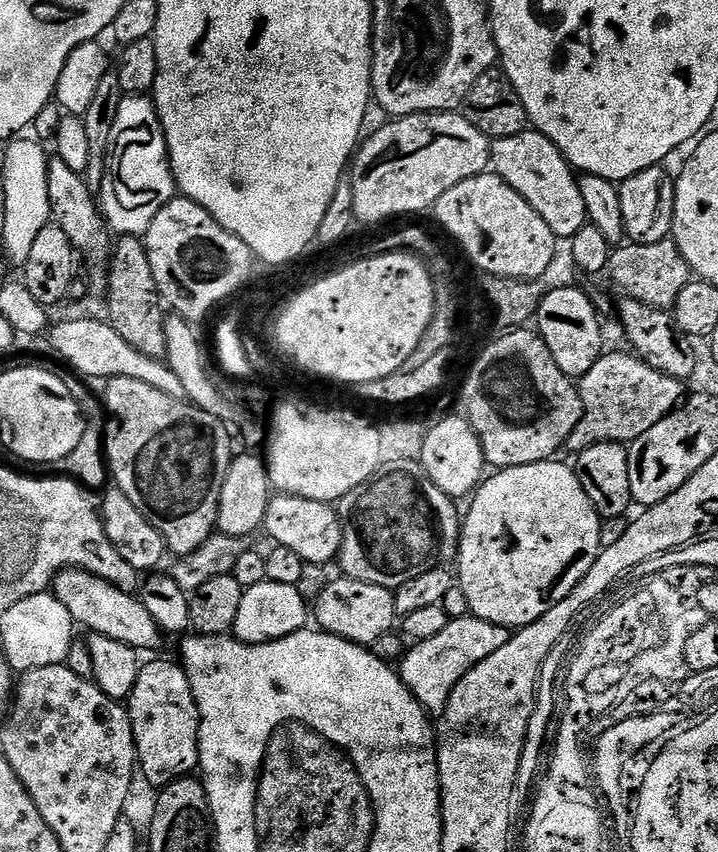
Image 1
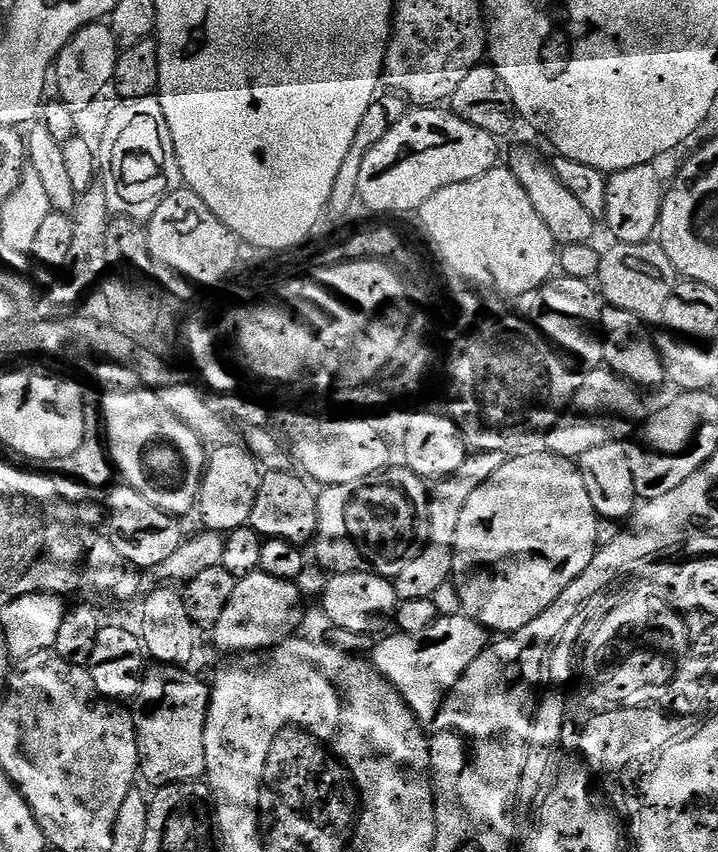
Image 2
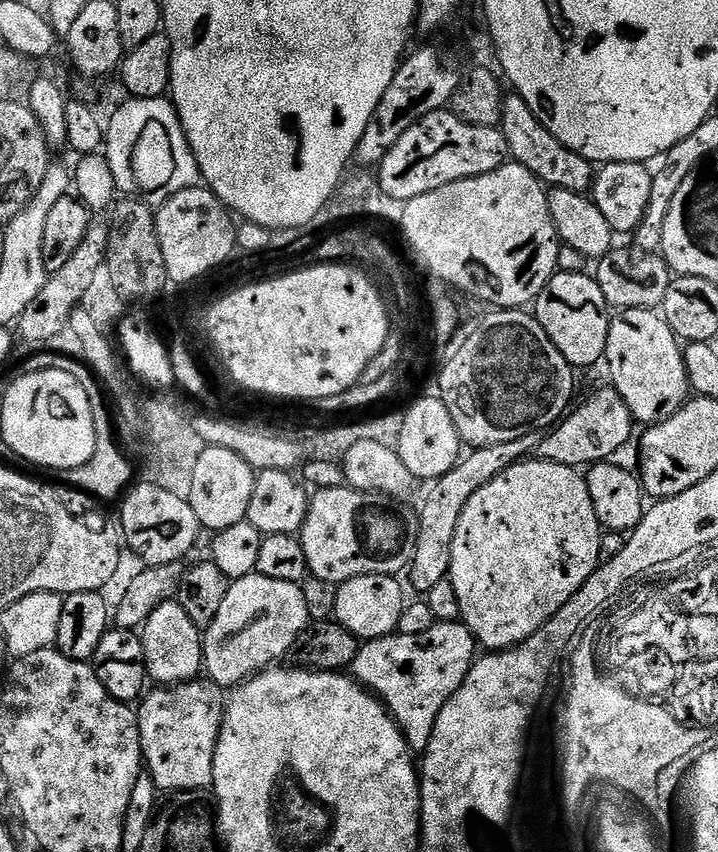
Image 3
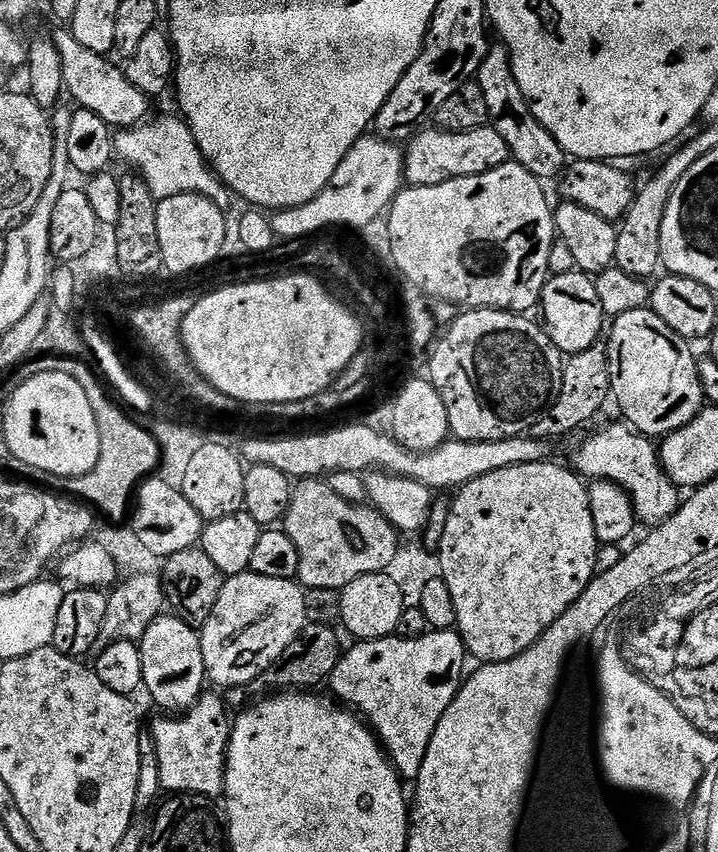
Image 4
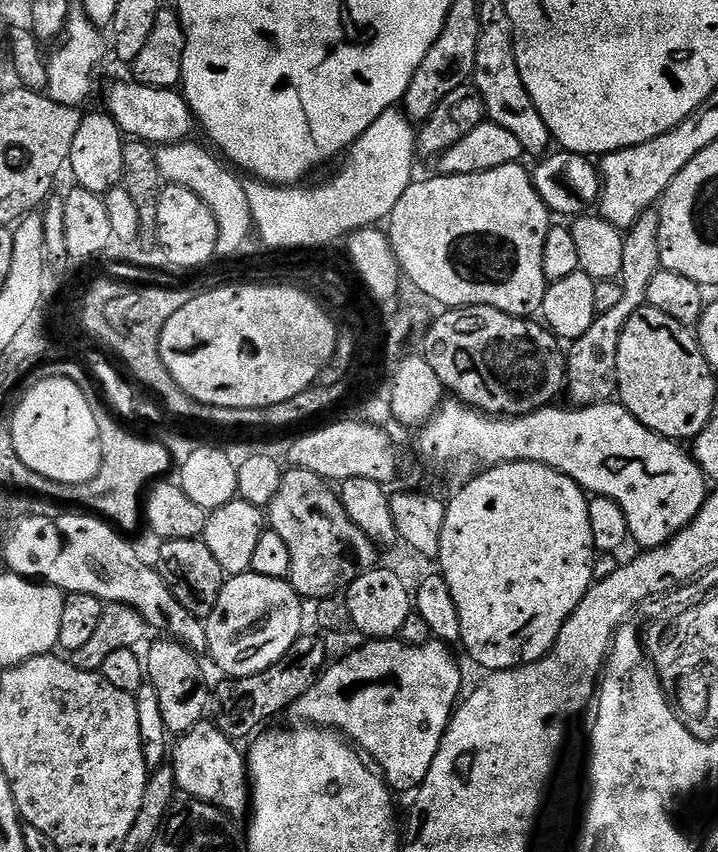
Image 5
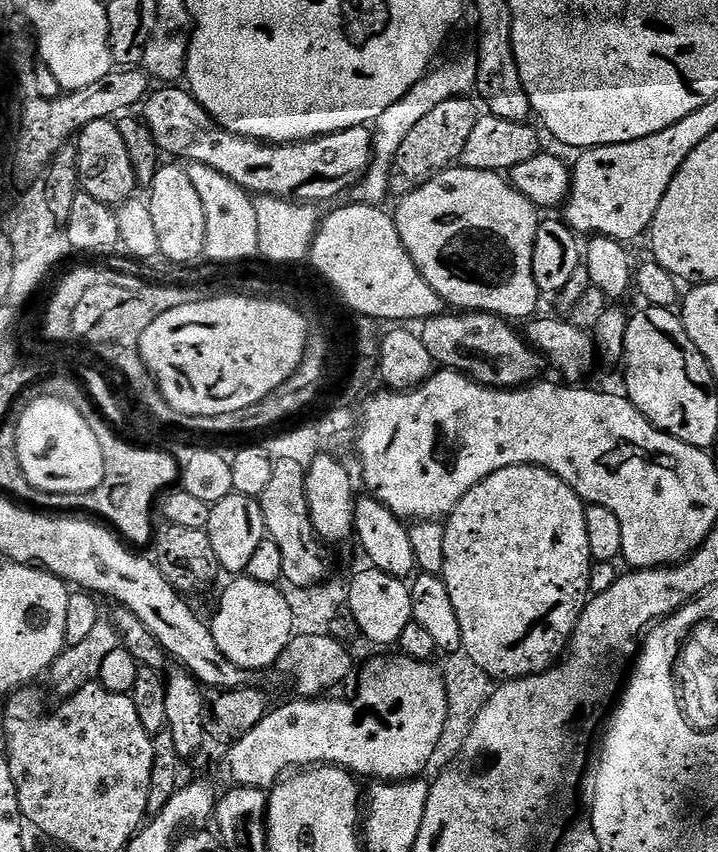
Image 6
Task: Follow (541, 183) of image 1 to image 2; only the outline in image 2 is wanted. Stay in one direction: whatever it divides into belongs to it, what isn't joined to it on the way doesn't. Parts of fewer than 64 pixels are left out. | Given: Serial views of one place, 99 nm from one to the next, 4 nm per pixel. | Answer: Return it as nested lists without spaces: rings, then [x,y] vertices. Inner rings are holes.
[[[520,148],[513,154],[510,167],[530,194],[534,208],[538,210],[538,214],[546,222],[557,242],[561,245],[586,244],[593,239],[591,236],[596,232],[597,217],[590,210],[586,210],[586,206],[582,206],[576,195],[560,181],[555,167],[549,161],[547,164],[532,148]]]

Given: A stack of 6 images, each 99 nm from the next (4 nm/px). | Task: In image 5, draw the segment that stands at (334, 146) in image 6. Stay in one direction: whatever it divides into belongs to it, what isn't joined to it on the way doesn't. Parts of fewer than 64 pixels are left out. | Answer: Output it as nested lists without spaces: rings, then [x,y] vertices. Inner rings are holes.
[[[125,80],[109,86],[108,107],[106,107],[107,114],[112,116],[125,137],[145,140],[153,146],[179,144],[191,137],[188,135],[191,134],[192,128],[197,127],[196,117],[192,115],[190,106],[176,88],[142,86]]]

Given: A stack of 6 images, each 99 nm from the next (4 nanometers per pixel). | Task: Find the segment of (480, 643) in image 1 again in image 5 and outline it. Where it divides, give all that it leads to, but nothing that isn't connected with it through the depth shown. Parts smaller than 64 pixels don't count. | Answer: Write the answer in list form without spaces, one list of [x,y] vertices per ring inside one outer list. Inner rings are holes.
[[[396,638],[364,642],[361,648],[354,649],[337,664],[329,663],[317,675],[310,690],[292,704],[290,715],[296,719],[293,721],[301,725],[335,730],[351,741],[365,757],[373,756],[376,759],[375,767],[387,780],[389,788],[397,793],[411,793],[420,787],[426,774],[430,774],[430,766],[434,766],[438,746],[462,696],[459,659],[455,655],[452,657],[452,652],[449,645],[439,642],[423,644],[417,648],[401,644]]]

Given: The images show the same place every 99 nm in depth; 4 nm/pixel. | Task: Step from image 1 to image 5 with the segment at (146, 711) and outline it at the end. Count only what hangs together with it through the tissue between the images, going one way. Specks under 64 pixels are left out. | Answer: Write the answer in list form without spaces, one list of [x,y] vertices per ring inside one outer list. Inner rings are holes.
[[[201,722],[175,741],[170,752],[170,765],[176,775],[176,787],[181,793],[185,792],[192,800],[201,800],[207,804],[213,804],[221,812],[229,817],[247,817],[250,812],[250,777],[248,775],[248,765],[243,751],[239,752],[237,741],[228,737],[222,730],[216,728],[215,723]]]

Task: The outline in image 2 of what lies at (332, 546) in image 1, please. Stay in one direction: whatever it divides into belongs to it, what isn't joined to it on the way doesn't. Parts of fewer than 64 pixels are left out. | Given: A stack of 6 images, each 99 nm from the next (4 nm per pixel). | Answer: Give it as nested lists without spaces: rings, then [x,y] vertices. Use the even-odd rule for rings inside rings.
[[[265,471],[260,482],[258,498],[254,502],[250,527],[261,538],[307,545],[307,540],[309,539],[309,543],[317,535],[320,527],[318,496],[315,491],[312,493],[311,487],[313,488],[313,485],[295,471]]]

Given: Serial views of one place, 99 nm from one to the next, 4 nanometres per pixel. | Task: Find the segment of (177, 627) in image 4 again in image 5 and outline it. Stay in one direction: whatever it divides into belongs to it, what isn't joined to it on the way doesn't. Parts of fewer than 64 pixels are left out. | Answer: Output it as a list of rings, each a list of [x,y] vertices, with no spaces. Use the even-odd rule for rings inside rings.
[[[171,638],[160,641],[146,652],[146,680],[158,690],[158,702],[162,706],[162,718],[169,733],[189,732],[195,724],[205,719],[204,711],[210,708],[210,684],[204,677],[204,668],[200,665],[201,657],[184,644]]]

